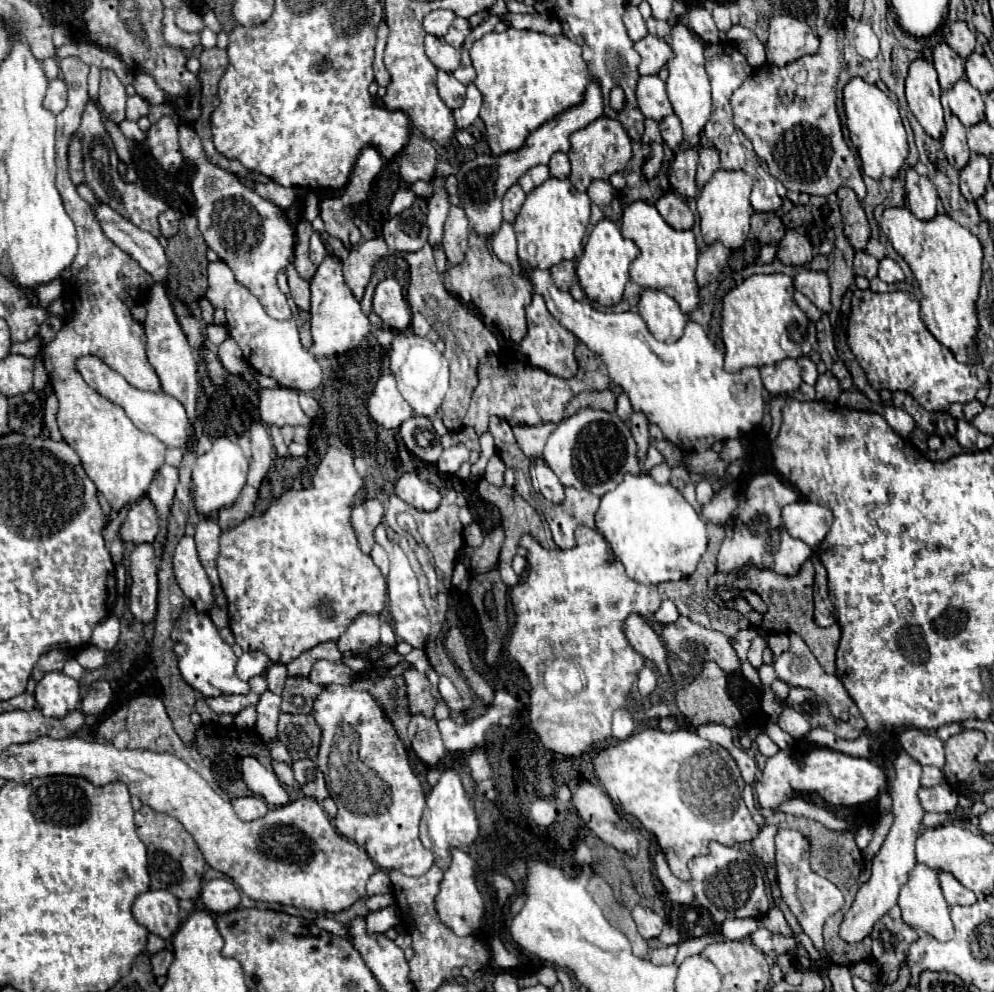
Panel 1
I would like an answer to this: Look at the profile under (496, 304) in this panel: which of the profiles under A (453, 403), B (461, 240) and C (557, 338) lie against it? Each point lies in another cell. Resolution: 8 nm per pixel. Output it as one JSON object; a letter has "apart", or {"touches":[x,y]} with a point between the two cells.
{"A":{"touches":[464,302]},"B":{"touches":[465,250]},"C":{"touches":[526,318]}}

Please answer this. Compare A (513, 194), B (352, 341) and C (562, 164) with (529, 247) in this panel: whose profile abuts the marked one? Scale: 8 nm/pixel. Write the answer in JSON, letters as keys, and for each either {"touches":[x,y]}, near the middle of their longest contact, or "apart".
{"A":{"touches":[520,209]},"B":"apart","C":{"touches":[559,177]}}

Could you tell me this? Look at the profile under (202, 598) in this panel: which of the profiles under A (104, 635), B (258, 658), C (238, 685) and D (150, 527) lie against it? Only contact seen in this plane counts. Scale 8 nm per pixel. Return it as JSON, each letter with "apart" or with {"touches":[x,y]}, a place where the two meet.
{"A":"apart","B":"apart","C":{"touches":[199,609]},"D":"apart"}

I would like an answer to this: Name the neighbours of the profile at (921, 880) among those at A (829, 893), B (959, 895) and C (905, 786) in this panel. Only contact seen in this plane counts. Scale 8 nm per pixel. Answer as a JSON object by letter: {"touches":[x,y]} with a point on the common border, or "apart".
{"A":"apart","B":{"touches":[942,891]},"C":{"touches":[904,883]}}

